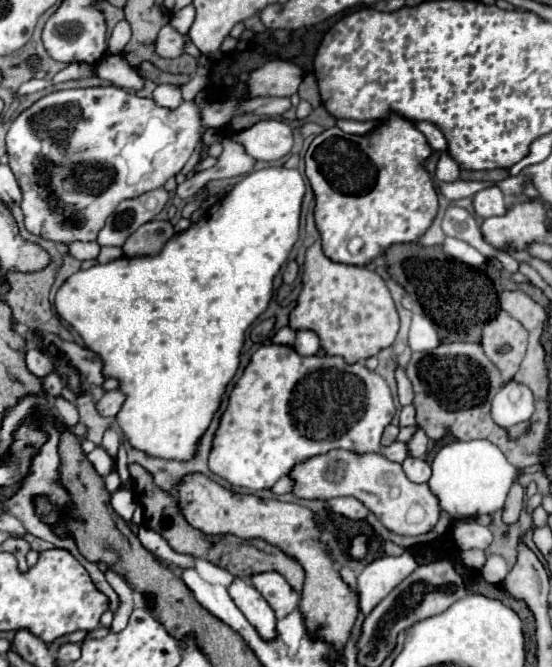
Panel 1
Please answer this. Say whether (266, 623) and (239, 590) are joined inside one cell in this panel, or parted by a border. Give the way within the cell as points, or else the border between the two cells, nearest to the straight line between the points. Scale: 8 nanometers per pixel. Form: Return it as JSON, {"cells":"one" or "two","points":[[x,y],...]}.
{"cells":"one","points":[[248,609]]}

